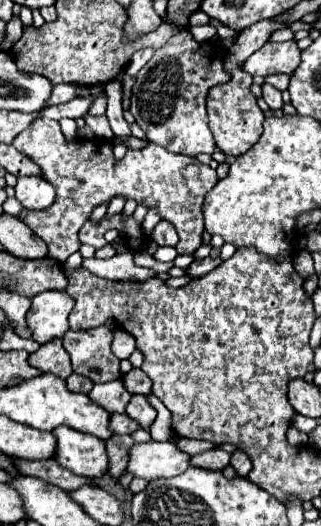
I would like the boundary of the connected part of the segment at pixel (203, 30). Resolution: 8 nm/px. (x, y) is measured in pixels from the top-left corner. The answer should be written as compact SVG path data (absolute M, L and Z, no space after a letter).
M210 25L191 26L190 32L200 43L218 37L216 28Z

